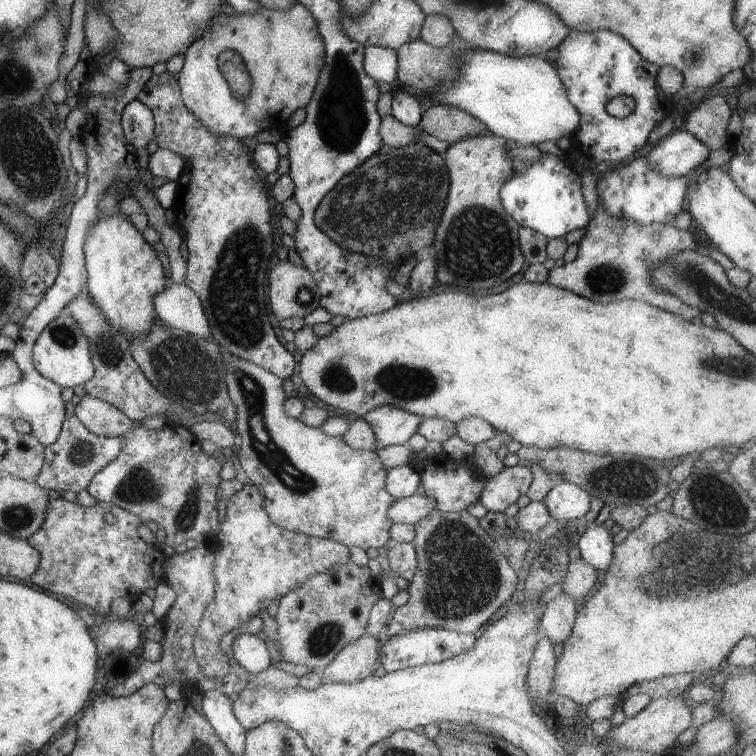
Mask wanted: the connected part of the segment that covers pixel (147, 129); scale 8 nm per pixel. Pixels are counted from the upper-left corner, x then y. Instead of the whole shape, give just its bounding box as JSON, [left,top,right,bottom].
[121,99,155,148]

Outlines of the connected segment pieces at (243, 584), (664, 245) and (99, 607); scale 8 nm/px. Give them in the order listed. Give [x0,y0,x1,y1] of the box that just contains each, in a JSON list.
[[196,484,351,640],[548,204,701,321],[27,497,166,618]]

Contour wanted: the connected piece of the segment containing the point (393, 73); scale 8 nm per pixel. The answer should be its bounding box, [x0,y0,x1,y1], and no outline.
[364,47,397,84]

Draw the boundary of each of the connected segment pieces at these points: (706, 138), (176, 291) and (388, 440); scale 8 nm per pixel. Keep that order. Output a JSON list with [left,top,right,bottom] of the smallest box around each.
[[686,92,733,150],[154,286,213,340],[363,405,424,449]]

